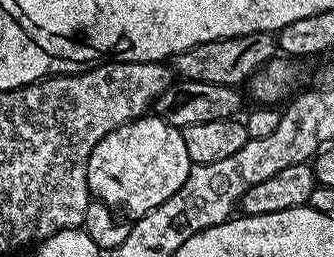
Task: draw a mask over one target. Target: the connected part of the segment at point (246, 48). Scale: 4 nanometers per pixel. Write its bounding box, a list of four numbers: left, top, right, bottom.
[174,32,278,88]

